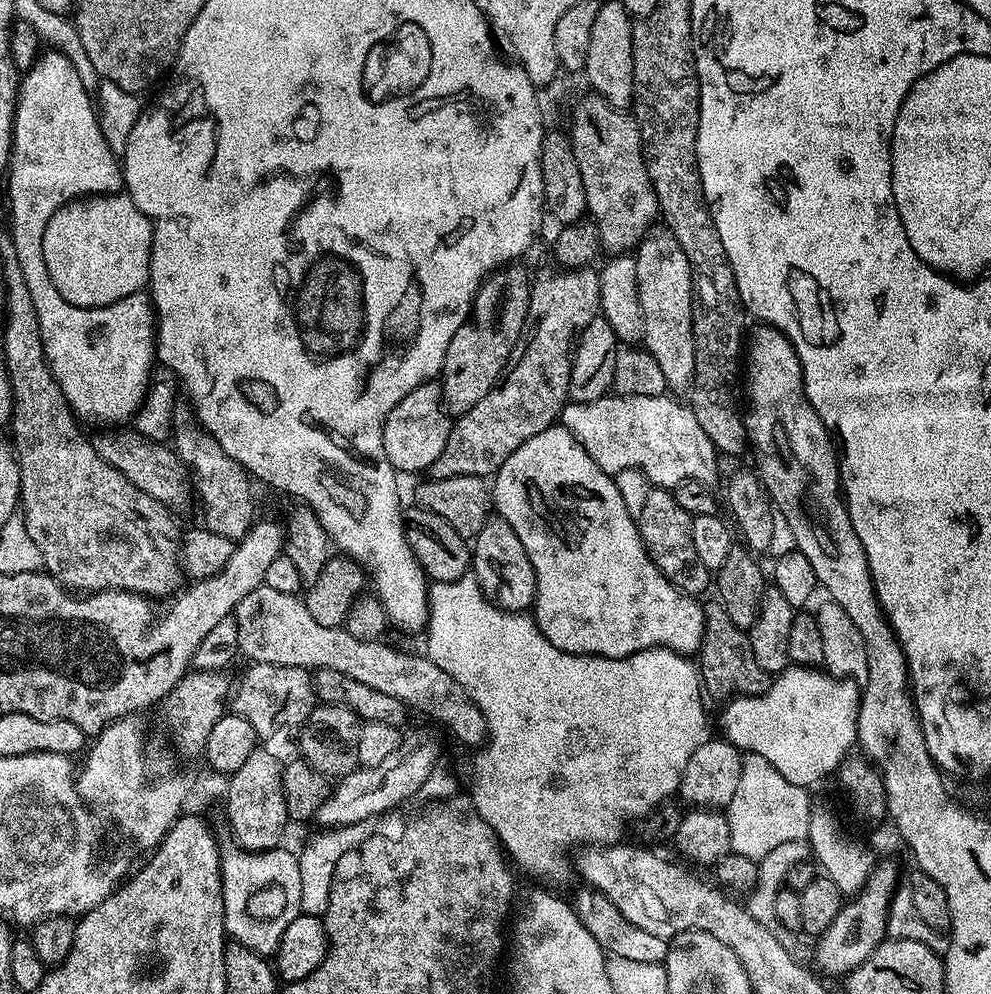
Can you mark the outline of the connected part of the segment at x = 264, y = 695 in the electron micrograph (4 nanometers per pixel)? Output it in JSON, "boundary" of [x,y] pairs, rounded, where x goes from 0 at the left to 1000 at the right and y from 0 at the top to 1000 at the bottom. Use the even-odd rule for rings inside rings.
{"boundary":[[[257,666],[251,667],[249,670],[251,672],[247,674],[242,689],[239,692],[237,689],[236,695],[233,697],[233,715],[239,720],[248,722],[248,726],[252,726],[252,730],[256,730],[258,739],[263,745],[270,744],[273,740],[281,739],[282,736],[291,736],[294,732],[296,734],[306,732],[307,727],[311,725],[311,719],[315,717],[316,712],[320,711],[321,708],[317,684],[312,673],[281,670],[280,668],[260,668]]]}

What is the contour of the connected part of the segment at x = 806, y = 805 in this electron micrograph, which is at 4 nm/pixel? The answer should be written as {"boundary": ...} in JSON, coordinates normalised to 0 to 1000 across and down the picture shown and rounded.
{"boundary":[[[754,758],[744,794],[731,814],[734,829],[737,831],[739,856],[765,867],[790,848],[812,846],[816,837],[819,810],[815,800],[814,794],[793,786],[773,763]]]}

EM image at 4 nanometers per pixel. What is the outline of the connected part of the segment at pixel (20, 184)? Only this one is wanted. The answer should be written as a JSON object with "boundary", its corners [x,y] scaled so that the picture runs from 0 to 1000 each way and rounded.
{"boundary":[[[48,50],[37,56],[36,63],[33,64],[32,69],[29,72],[23,73],[22,79],[18,85],[16,114],[12,124],[12,156],[8,158],[8,171],[6,174],[6,180],[8,180],[8,221],[12,224],[10,238],[17,257],[17,266],[22,270],[22,280],[26,282],[27,291],[30,292],[31,303],[34,304],[34,312],[38,312],[38,332],[42,336],[42,348],[46,352],[48,367],[52,370],[52,375],[63,392],[63,396],[67,396],[67,404],[82,424],[98,423],[101,429],[121,429],[124,428],[124,423],[132,424],[137,415],[141,413],[141,407],[145,405],[145,397],[149,394],[149,387],[155,378],[153,366],[155,367],[157,362],[157,316],[153,303],[142,293],[131,296],[129,299],[117,303],[113,307],[103,307],[97,310],[80,310],[77,307],[72,307],[71,304],[67,304],[67,301],[63,300],[62,296],[59,296],[59,292],[54,290],[50,277],[47,275],[46,266],[43,264],[42,239],[44,225],[50,216],[48,205],[52,205],[51,207],[66,206],[70,202],[82,198],[86,194],[84,192],[85,173],[93,173],[93,181],[101,188],[98,190],[102,194],[120,194],[125,189],[125,171],[122,162],[111,151],[111,147],[107,147],[107,139],[103,139],[103,131],[97,118],[97,107],[94,98],[91,96],[90,89],[83,87],[83,78],[79,78],[79,70],[75,70],[71,58],[67,58],[62,52]]]}

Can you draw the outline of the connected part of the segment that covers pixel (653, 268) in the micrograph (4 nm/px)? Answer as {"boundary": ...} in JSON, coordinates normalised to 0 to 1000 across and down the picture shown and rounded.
{"boundary":[[[667,231],[667,233],[659,232],[657,235],[650,238],[640,251],[642,267],[644,268],[644,304],[648,304],[648,320],[650,321],[650,341],[649,349],[653,350],[654,355],[660,360],[660,364],[664,364],[664,369],[667,370],[668,376],[672,379],[675,391],[682,396],[693,395],[698,388],[700,380],[700,328],[698,327],[698,273],[696,272],[696,264],[692,260],[692,255],[689,254],[688,247],[684,247],[684,239],[680,239],[677,233]]]}

